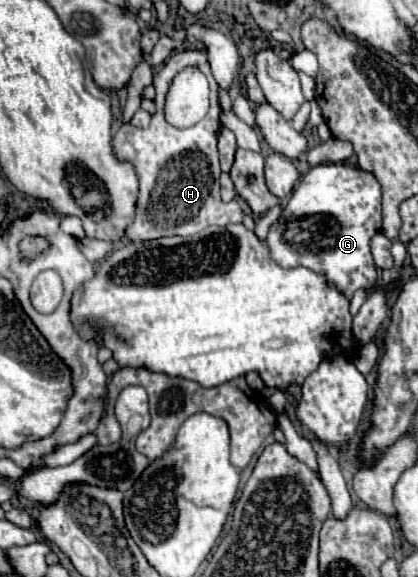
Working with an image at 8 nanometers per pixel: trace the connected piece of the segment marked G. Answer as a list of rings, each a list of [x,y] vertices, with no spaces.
[[[321,164],[311,168],[295,186],[281,218],[269,230],[267,246],[279,266],[305,266],[323,272],[331,286],[351,298],[355,290],[369,290],[377,280],[369,240],[379,230],[381,186],[375,176],[347,164]]]

